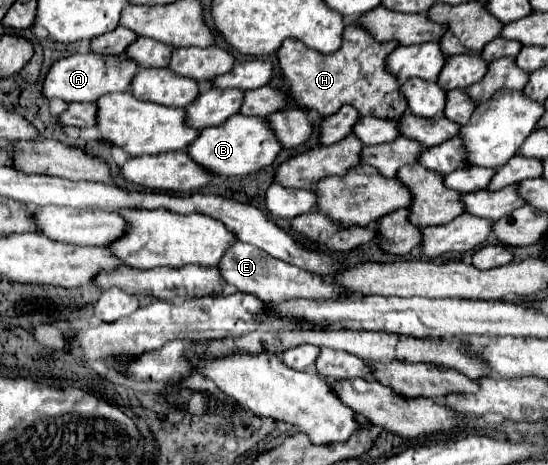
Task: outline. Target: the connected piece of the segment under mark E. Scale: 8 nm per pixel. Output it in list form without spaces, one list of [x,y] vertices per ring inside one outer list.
[[[233,242],[229,250],[223,254],[219,266],[217,266],[221,278],[227,284],[233,284],[237,290],[255,294],[261,300],[287,300],[283,296],[295,296],[295,298],[315,298],[315,300],[327,300],[327,298],[337,298],[343,294],[341,288],[337,288],[333,282],[327,278],[321,278],[313,272],[301,270],[293,264],[285,264],[283,260],[277,260],[273,256],[267,256],[261,252],[257,246],[243,244],[243,242]]]

